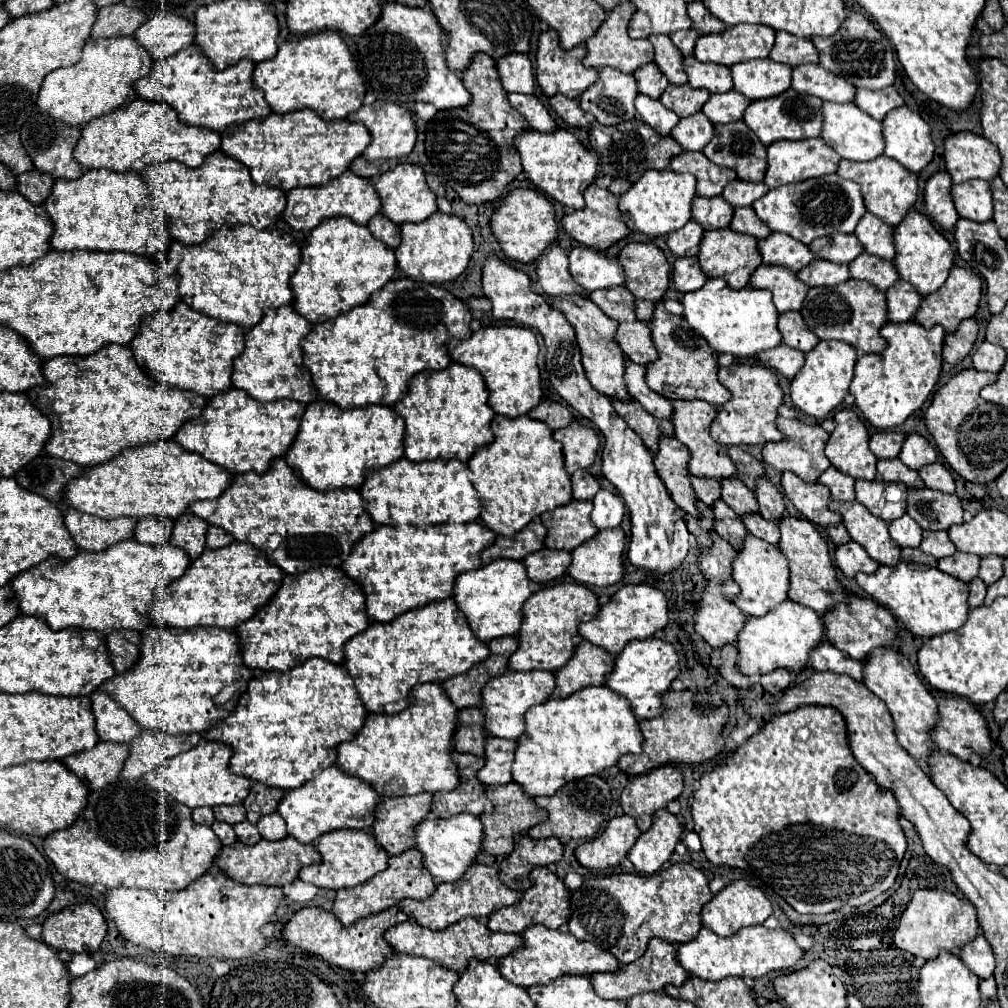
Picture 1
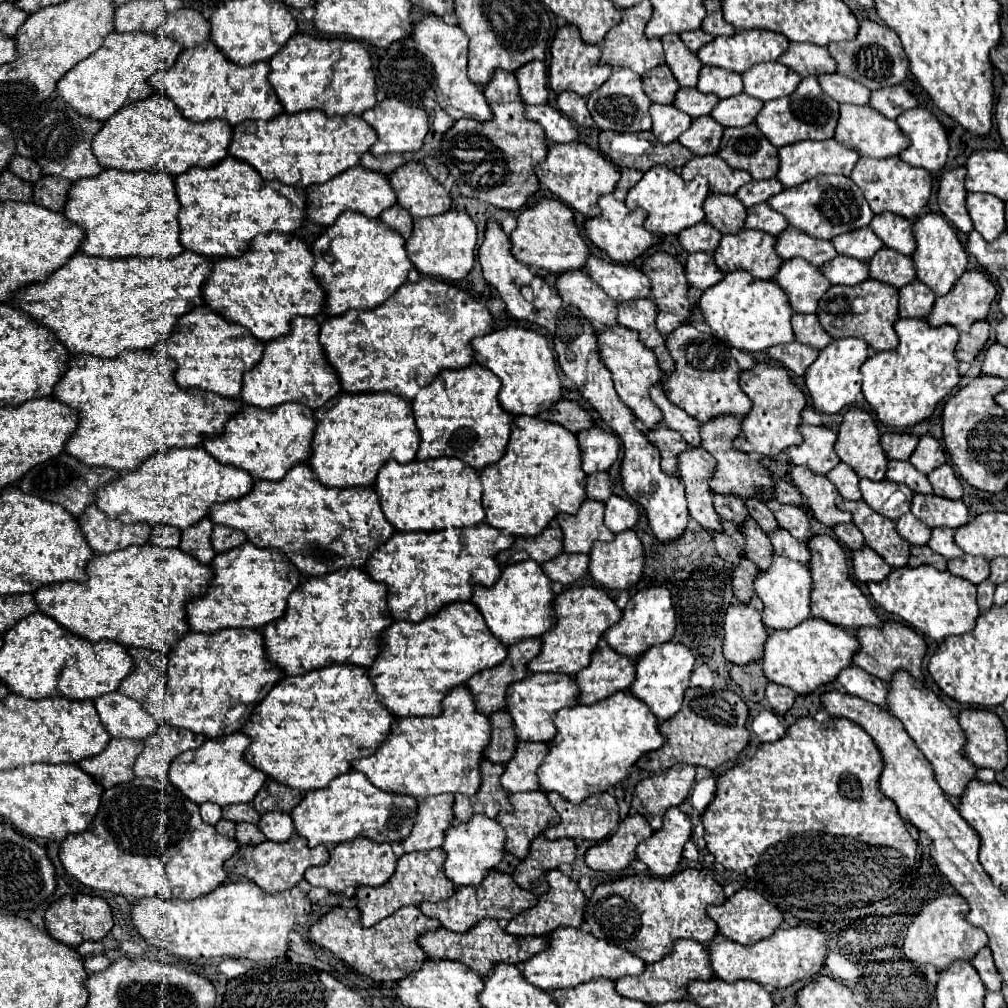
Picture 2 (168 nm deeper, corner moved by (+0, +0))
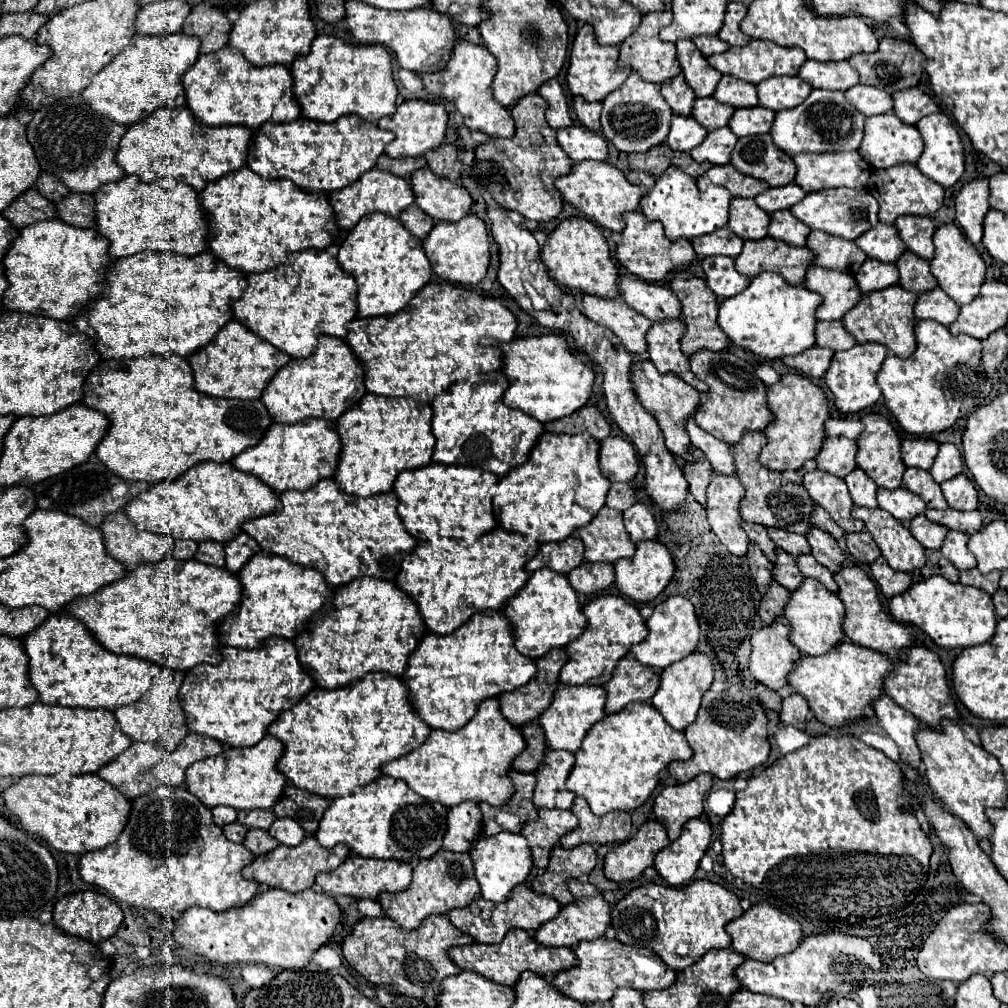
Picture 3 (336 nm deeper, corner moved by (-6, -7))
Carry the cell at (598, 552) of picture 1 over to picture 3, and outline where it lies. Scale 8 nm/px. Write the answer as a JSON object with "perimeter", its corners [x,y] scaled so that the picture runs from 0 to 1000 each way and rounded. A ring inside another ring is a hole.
{"perimeter":[[[640,536],[640,538],[632,538],[630,540],[632,546],[630,546],[630,552],[626,554],[614,554],[608,558],[608,563],[610,563],[610,581],[612,585],[630,595],[630,597],[644,597],[648,595],[650,591],[654,591],[654,587],[664,579],[666,571],[668,571],[668,554],[664,550],[664,546],[650,538],[650,536]]]}

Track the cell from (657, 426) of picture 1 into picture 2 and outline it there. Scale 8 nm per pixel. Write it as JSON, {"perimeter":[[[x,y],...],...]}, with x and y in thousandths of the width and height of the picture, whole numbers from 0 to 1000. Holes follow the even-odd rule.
{"perimeter":[[[654,422],[648,428],[644,428],[642,434],[656,447],[656,465],[660,469],[674,471],[674,467],[672,467],[672,453],[674,453],[674,449],[678,449],[678,445],[684,443],[684,439],[678,438],[676,430],[670,430],[670,428]]]}

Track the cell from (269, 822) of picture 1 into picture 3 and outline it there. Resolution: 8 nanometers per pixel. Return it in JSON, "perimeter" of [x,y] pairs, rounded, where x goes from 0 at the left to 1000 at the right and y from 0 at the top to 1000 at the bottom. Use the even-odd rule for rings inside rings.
{"perimeter":[[[275,812],[269,817],[267,827],[271,831],[275,831],[277,837],[283,837],[283,839],[295,839],[303,831],[301,821],[293,813],[289,813],[289,812]]]}

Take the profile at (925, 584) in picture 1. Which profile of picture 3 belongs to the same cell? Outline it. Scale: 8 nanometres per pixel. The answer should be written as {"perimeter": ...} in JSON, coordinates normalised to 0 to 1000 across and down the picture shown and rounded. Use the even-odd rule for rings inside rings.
{"perimeter":[[[926,571],[922,575],[904,579],[902,585],[898,585],[892,591],[886,591],[882,595],[882,607],[888,615],[910,621],[916,629],[920,629],[930,641],[934,643],[961,643],[979,637],[987,627],[987,603],[983,597],[983,591],[971,583],[945,579],[939,573]]]}

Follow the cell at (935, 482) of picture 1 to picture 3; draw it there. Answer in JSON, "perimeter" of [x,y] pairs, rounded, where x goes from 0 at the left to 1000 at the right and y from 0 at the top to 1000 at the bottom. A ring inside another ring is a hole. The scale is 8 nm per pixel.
{"perimeter":[[[949,470],[947,474],[934,478],[934,486],[936,486],[936,492],[941,504],[947,504],[947,506],[967,506],[969,504],[967,480],[957,470]]]}

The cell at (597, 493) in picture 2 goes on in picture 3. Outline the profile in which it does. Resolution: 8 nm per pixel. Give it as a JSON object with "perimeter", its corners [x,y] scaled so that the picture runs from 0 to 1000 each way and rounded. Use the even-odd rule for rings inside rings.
{"perimeter":[[[608,478],[604,488],[602,488],[602,502],[604,504],[610,504],[610,506],[620,506],[624,502],[628,502],[632,496],[630,496],[630,488],[628,488],[628,482],[626,480],[614,480],[614,478]]]}

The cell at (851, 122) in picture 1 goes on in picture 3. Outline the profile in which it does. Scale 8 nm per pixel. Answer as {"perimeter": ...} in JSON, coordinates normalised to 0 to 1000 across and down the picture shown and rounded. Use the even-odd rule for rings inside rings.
{"perimeter":[[[880,111],[880,113],[872,113],[872,115],[862,115],[858,119],[856,139],[854,139],[854,145],[850,151],[866,167],[880,167],[880,165],[888,165],[894,161],[910,161],[916,151],[916,139],[908,125],[896,123],[886,111]]]}

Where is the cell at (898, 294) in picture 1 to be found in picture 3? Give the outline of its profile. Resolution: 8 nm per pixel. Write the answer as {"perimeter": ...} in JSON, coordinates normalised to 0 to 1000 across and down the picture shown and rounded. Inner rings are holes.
{"perimeter":[[[926,286],[916,290],[908,300],[908,317],[928,317],[936,323],[941,323],[949,315],[951,304],[934,290],[934,286]]]}

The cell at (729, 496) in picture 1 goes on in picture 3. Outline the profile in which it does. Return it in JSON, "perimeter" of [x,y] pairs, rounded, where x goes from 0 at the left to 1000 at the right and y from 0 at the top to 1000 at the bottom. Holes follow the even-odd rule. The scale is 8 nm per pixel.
{"perimeter":[[[761,524],[761,530],[773,544],[783,548],[785,552],[793,552],[793,548],[805,548],[799,532],[795,530],[787,530],[777,524]]]}

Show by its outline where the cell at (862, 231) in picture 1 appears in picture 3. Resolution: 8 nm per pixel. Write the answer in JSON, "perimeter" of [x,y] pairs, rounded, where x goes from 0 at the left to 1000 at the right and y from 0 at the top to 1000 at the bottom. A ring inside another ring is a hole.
{"perimeter":[[[894,214],[888,218],[888,226],[892,228],[892,234],[898,242],[898,246],[918,258],[926,256],[926,230],[928,222],[922,216],[912,214]]]}

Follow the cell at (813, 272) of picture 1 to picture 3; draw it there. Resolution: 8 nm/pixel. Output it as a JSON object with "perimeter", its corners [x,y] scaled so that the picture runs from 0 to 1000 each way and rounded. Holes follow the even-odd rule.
{"perimeter":[[[860,256],[856,264],[850,268],[848,278],[854,290],[866,290],[872,286],[880,286],[884,282],[890,282],[890,264]]]}

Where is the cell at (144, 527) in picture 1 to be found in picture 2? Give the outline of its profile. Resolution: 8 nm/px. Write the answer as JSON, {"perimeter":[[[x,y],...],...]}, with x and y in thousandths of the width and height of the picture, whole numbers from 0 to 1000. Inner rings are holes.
{"perimeter":[[[154,521],[150,527],[150,539],[158,543],[176,543],[180,537],[180,527],[166,521]]]}

